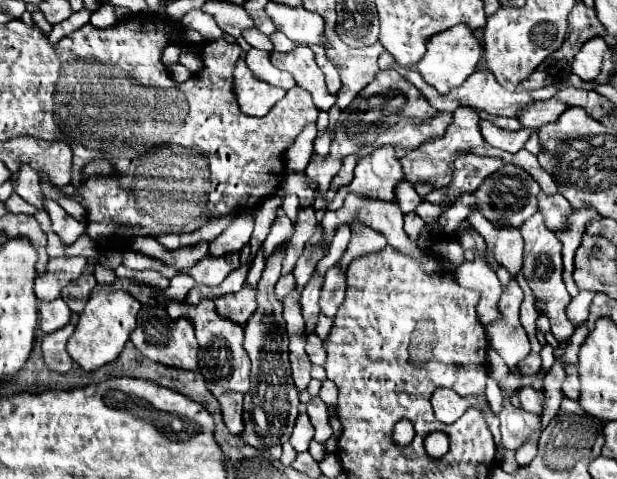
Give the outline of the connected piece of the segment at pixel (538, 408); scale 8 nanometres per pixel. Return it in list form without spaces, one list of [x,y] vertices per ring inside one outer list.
[[[526,387],[518,393],[518,399],[520,399],[520,407],[524,411],[530,411],[530,413],[536,413],[536,415],[542,415],[542,403],[544,403],[544,393],[538,393],[534,391],[532,387]]]

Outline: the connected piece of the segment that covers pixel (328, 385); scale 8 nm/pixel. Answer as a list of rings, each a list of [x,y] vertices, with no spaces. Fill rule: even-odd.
[[[324,381],[322,383],[322,389],[320,389],[320,397],[328,403],[328,405],[334,405],[336,407],[336,401],[338,401],[338,387],[332,383],[332,381]]]

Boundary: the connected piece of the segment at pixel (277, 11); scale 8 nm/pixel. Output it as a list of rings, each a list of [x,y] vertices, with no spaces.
[[[270,1],[266,5],[268,17],[274,21],[276,29],[282,31],[288,39],[298,43],[322,45],[324,35],[324,21],[320,15],[304,9],[304,7],[288,7]]]

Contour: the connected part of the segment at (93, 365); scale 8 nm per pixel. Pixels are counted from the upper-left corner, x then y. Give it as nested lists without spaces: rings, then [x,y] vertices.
[[[92,291],[84,311],[80,313],[74,335],[66,343],[66,351],[72,361],[76,361],[84,371],[96,371],[98,367],[116,361],[130,333],[136,329],[136,315],[140,307],[142,305],[126,291]]]

